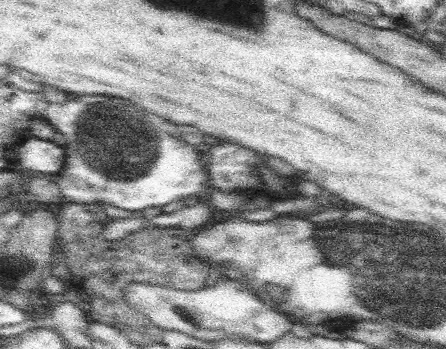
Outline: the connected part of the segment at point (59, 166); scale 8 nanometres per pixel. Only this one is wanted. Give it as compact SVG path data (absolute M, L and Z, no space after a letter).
M29 136L18 148L17 158L19 168L58 176L64 168L65 148L53 140Z

